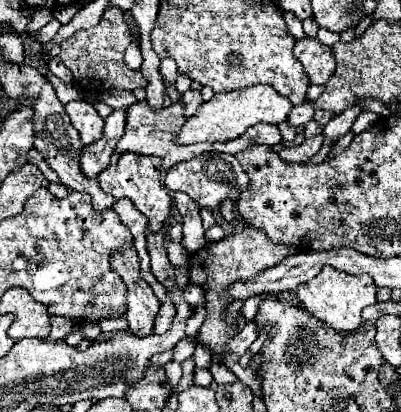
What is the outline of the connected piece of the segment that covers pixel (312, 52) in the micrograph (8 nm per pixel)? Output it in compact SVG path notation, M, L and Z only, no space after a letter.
M312 37L298 39L294 45L294 55L302 61L302 65L310 77L310 83L324 85L336 69L332 49L322 45L318 39L312 39Z

